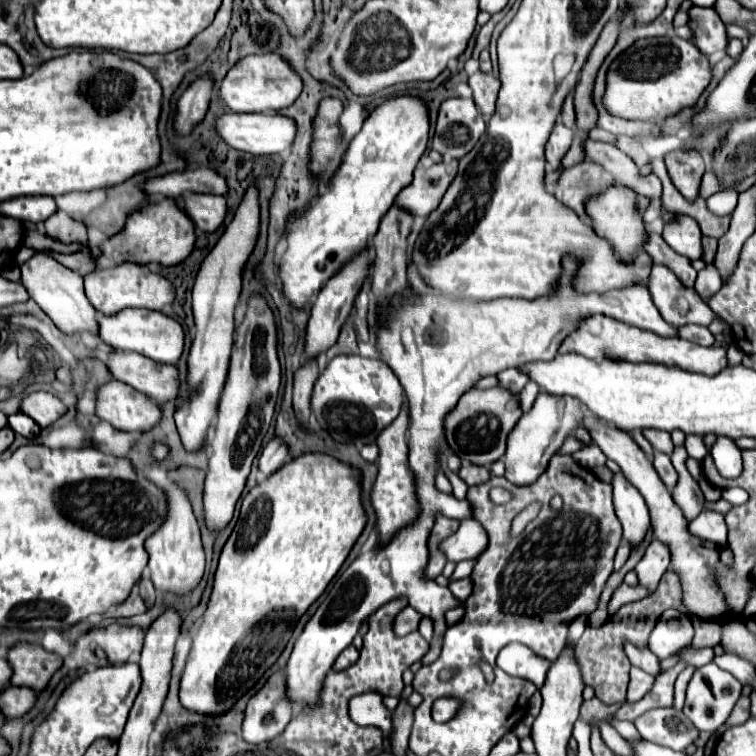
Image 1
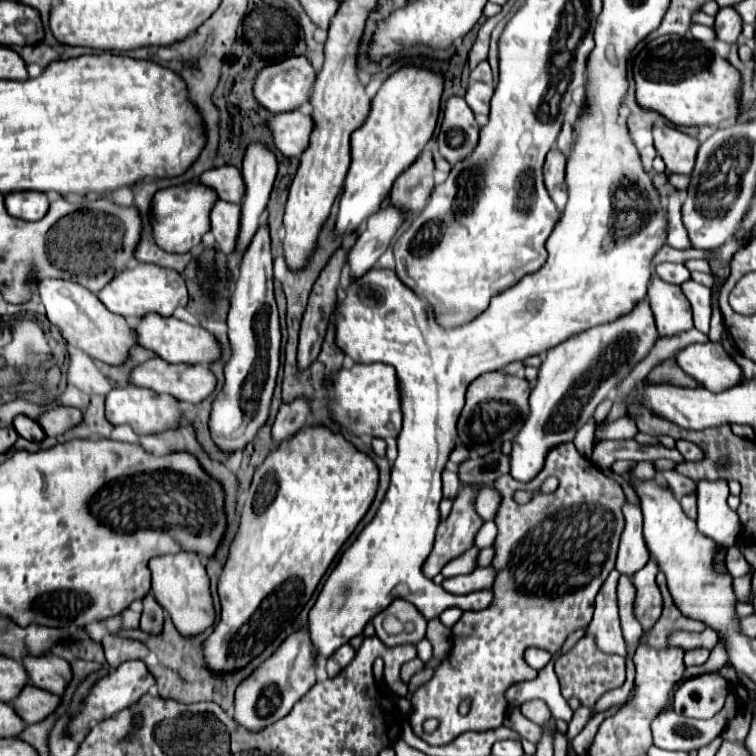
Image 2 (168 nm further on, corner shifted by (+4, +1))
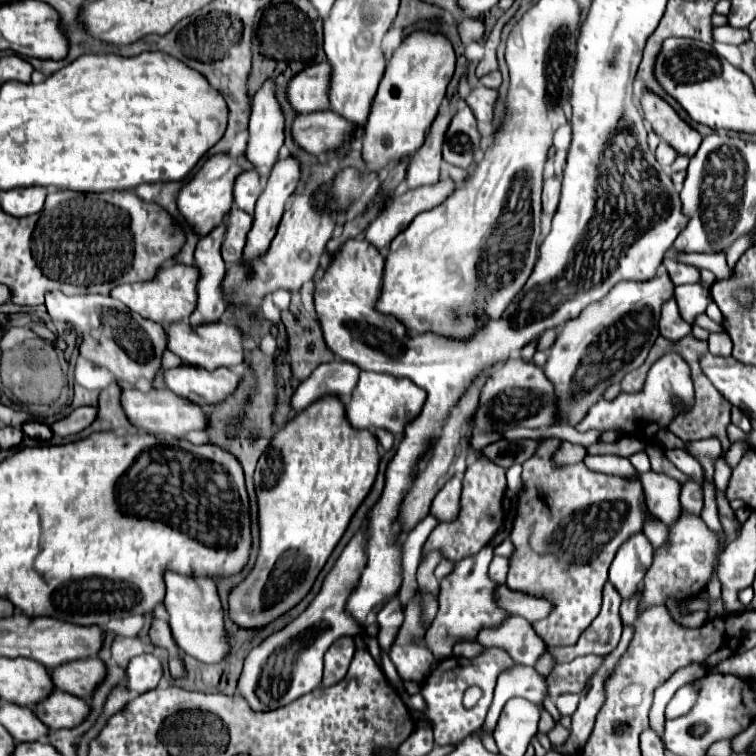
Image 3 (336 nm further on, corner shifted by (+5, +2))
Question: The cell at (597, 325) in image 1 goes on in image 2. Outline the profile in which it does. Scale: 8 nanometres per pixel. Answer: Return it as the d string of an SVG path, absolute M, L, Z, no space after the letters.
M719 342L691 344L675 354L675 362L711 392L727 390L741 380L741 368Z

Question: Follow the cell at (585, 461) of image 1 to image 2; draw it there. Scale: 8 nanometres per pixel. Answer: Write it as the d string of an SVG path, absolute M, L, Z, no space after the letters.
M635 438L631 440L603 440L595 444L591 460L597 466L611 466L615 460L659 460L659 458L669 458L675 462L683 462L683 456L675 448L665 448L665 446L645 446L639 444Z

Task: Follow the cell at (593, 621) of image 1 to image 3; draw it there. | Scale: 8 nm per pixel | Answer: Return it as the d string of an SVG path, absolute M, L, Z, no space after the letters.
M546 652L538 659L535 669L541 675L547 677L551 673L554 664L554 658L550 655L550 653Z

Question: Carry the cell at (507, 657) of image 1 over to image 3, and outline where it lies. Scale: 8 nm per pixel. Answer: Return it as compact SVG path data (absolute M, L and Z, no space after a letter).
M510 617L500 627L480 631L478 643L486 647L506 649L506 653L512 659L516 659L516 663L530 667L534 667L538 657L546 651L544 641L534 633L532 625L522 617Z

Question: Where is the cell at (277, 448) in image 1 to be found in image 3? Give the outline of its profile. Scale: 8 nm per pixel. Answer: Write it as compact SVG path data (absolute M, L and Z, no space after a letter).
M342 359L318 365L318 369L314 369L314 373L300 383L298 391L292 397L292 407L302 411L324 395L350 397L354 385L358 383L358 373L358 365Z

